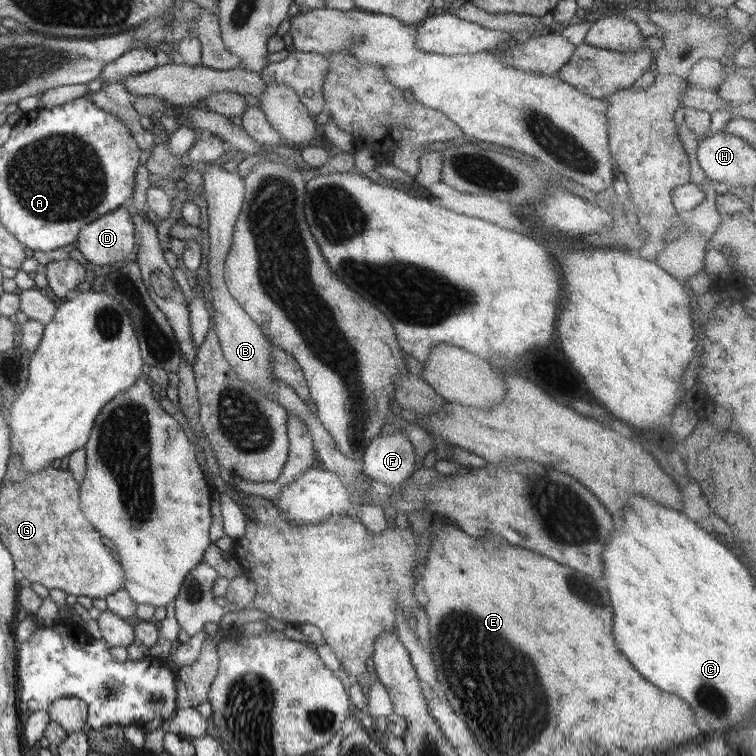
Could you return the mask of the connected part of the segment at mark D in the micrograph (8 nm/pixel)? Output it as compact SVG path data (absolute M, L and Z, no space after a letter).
M122 207L83 225L74 246L95 266L122 262L133 250L131 215Z

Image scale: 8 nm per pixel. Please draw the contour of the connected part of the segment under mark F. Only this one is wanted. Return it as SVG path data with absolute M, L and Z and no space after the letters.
M390 434L374 438L365 449L361 462L361 472L373 481L389 487L400 486L407 481L414 468L413 447L405 435Z

